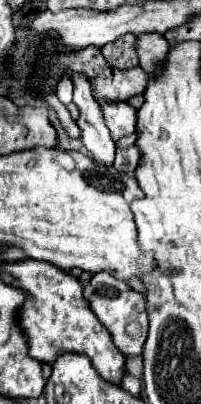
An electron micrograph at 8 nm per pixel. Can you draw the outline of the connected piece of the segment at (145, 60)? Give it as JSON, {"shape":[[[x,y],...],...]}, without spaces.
{"shape":[[[155,32],[137,34],[135,50],[137,50],[139,64],[143,70],[153,68],[153,64],[157,64],[157,60],[165,60],[165,48],[169,48],[169,42],[165,40],[165,36],[155,34]]]}

